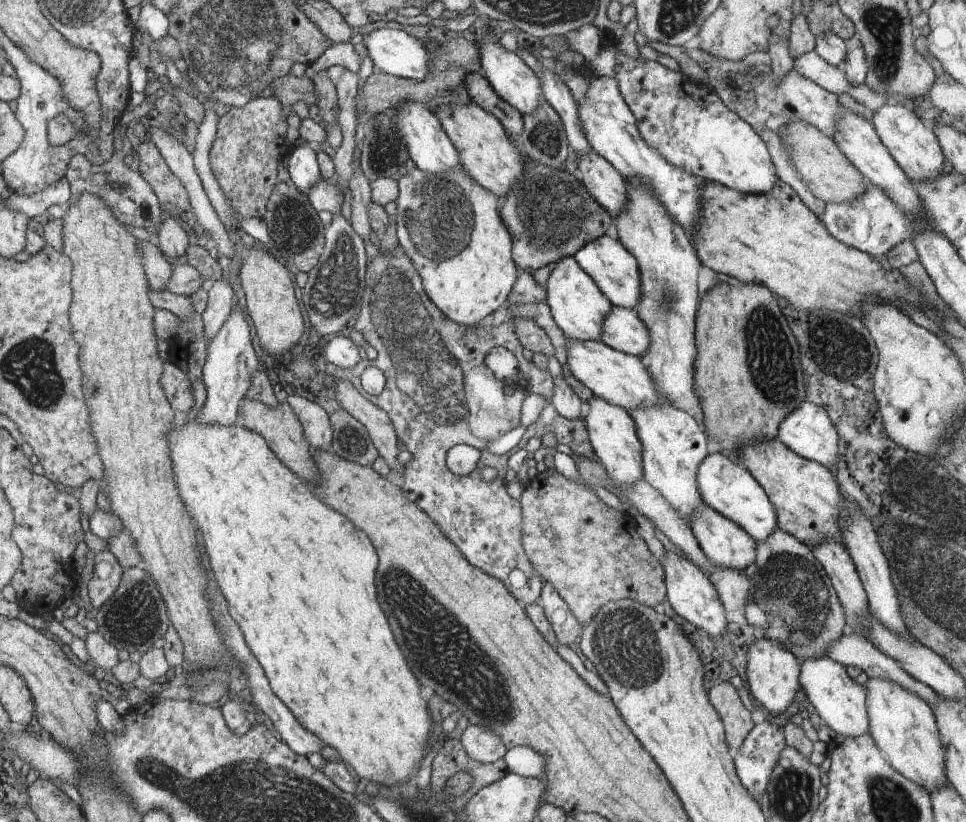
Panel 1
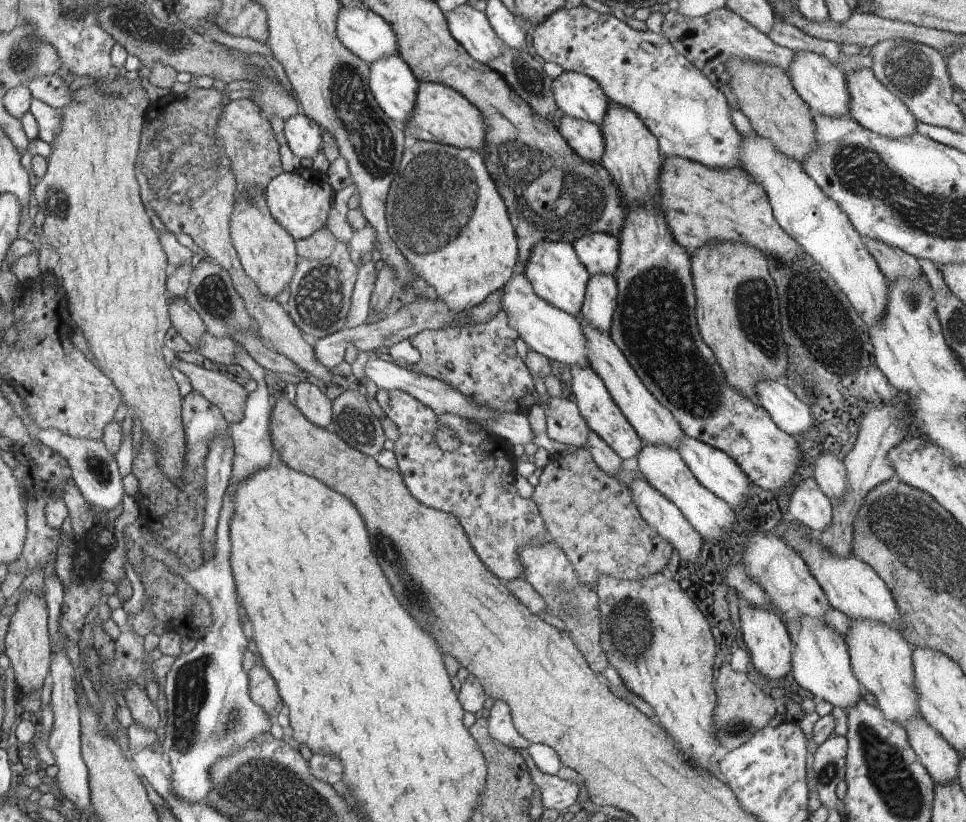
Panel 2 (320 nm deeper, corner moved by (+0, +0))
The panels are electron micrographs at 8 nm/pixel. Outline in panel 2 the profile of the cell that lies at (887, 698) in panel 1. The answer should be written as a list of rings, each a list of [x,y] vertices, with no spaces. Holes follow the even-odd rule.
[[[860,617],[849,620],[849,629],[844,637],[855,677],[876,696],[878,708],[885,717],[904,727],[919,712],[913,673],[915,646],[904,639],[900,630],[882,621]]]

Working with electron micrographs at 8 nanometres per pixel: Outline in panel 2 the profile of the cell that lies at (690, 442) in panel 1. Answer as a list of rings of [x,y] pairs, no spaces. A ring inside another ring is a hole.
[[[581,312],[575,317],[579,320],[586,337],[589,366],[604,381],[613,401],[640,435],[641,440],[651,442],[653,445],[666,445],[677,450],[679,440],[685,432],[674,418],[674,415],[667,408],[665,409],[644,386],[622,351],[614,344],[609,332],[602,332],[586,323]]]

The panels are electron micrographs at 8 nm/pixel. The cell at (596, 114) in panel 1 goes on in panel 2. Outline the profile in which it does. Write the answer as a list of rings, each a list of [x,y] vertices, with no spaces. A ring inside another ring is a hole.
[[[564,71],[553,86],[556,103],[565,115],[601,126],[610,101],[596,80],[577,71]]]

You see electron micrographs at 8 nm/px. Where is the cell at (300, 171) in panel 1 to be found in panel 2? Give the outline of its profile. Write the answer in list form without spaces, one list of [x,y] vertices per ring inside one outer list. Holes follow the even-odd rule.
[[[304,114],[288,118],[284,134],[290,150],[300,159],[313,158],[322,150],[322,128]]]

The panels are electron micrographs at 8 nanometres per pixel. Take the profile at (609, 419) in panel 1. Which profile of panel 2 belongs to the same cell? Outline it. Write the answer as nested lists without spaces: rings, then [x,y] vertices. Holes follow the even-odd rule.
[[[571,366],[572,392],[580,416],[584,422],[594,431],[608,446],[612,448],[620,458],[634,458],[642,448],[643,442],[634,427],[627,421],[624,413],[610,396],[604,381],[596,374],[592,367]]]

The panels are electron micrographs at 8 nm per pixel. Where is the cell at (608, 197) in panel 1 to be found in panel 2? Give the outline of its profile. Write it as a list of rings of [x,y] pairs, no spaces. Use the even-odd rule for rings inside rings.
[[[564,115],[560,120],[559,131],[576,154],[585,161],[600,163],[605,149],[600,126]]]

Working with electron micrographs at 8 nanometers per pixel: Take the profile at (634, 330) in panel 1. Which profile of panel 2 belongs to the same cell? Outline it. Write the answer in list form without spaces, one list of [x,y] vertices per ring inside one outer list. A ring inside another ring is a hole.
[[[600,273],[589,278],[581,313],[585,322],[608,333],[617,305],[618,294],[615,275]]]

